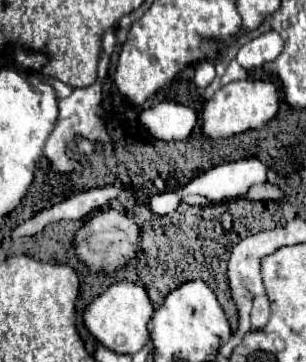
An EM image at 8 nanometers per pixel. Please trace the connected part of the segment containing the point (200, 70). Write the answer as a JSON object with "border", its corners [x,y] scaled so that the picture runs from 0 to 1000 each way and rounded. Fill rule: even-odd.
{"border":[[[654,166],[641,182],[634,182],[634,213],[631,221],[641,221],[641,232],[647,238],[660,238],[660,243],[673,243],[693,221],[699,221],[699,210],[706,210],[706,193],[699,193],[699,177],[686,171],[686,166]]]}

